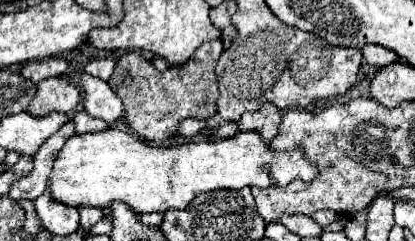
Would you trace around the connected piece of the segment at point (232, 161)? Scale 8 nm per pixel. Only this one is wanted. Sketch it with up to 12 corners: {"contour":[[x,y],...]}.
{"contour":[[75,134],[49,192],[73,208],[183,210],[199,192],[313,180],[259,134],[173,148]]}

